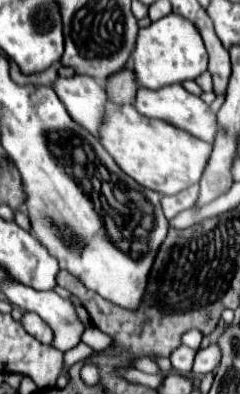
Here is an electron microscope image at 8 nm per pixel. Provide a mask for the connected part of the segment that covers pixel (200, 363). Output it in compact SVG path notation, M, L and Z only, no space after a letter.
M209 345L207 349L197 351L193 371L195 373L209 373L209 371L215 371L215 367L219 363L221 363L221 349L217 345Z

